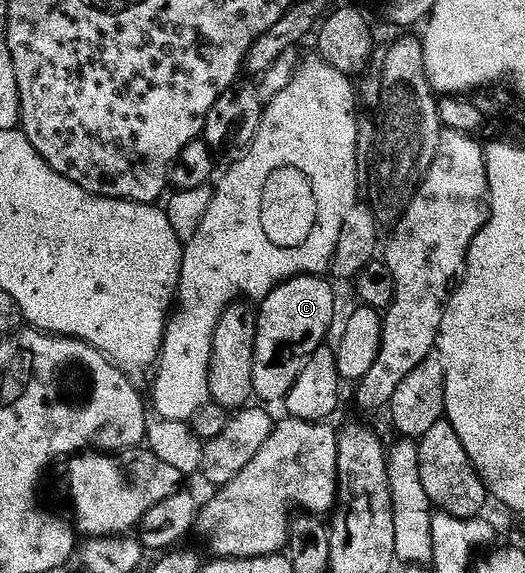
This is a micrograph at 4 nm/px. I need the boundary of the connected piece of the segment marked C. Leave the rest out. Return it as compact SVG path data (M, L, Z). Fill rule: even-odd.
M303 274L301 278L291 278L280 286L275 286L259 303L256 314L256 351L254 352L254 388L253 395L264 402L276 402L288 397L294 380L302 376L302 368L310 360L314 351L329 341L331 321L334 320L333 283L324 276Z

